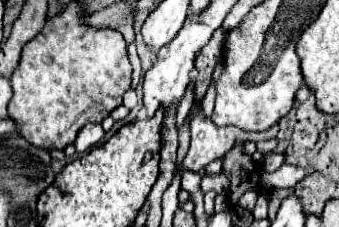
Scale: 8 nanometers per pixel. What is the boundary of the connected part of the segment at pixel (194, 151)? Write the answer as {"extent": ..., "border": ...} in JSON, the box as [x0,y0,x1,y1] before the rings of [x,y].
{"extent":[183,109,279,173],"border":[[[201,109],[195,111],[191,119],[191,147],[183,159],[183,169],[199,173],[211,161],[223,157],[237,139],[273,139],[279,131],[279,125],[263,133],[247,133],[239,127],[217,127],[211,119],[205,119]]]}

